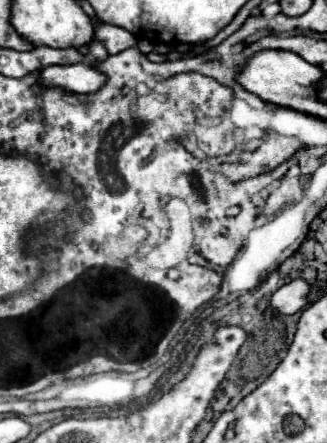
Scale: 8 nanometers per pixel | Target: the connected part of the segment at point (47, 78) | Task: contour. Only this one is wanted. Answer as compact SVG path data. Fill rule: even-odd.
M80 62L70 66L48 66L40 72L40 82L46 86L58 86L76 94L96 92L104 84L106 76L96 68Z

